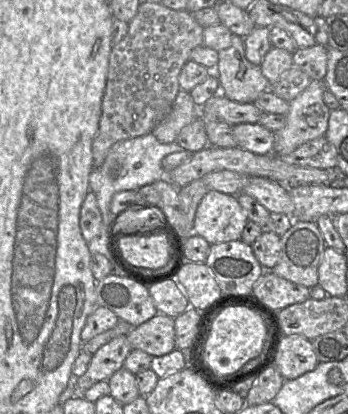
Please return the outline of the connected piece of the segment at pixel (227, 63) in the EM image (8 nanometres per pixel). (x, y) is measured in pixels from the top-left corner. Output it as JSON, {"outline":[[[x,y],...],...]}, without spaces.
{"outline":[[[233,34],[229,48],[218,51],[218,62],[213,70],[220,84],[220,93],[226,98],[253,103],[269,88],[269,82],[258,65],[245,57],[244,38]]]}

